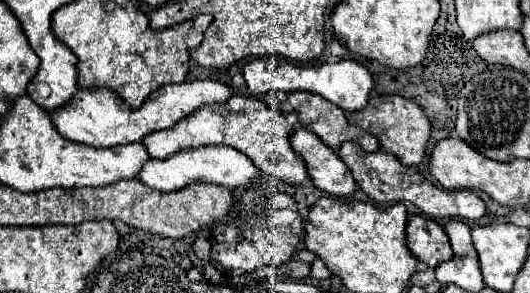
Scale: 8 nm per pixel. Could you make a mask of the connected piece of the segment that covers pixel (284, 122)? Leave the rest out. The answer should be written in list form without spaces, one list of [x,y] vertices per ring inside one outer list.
[[[230,96],[224,104],[204,104],[180,122],[172,126],[172,130],[158,130],[156,134],[148,134],[144,138],[144,148],[150,158],[168,158],[172,152],[208,146],[208,144],[226,144],[240,152],[244,152],[262,172],[282,178],[288,184],[302,184],[308,180],[304,160],[292,150],[288,138],[292,130],[300,126],[298,114],[282,114],[272,110],[266,102],[260,102],[252,96]]]

